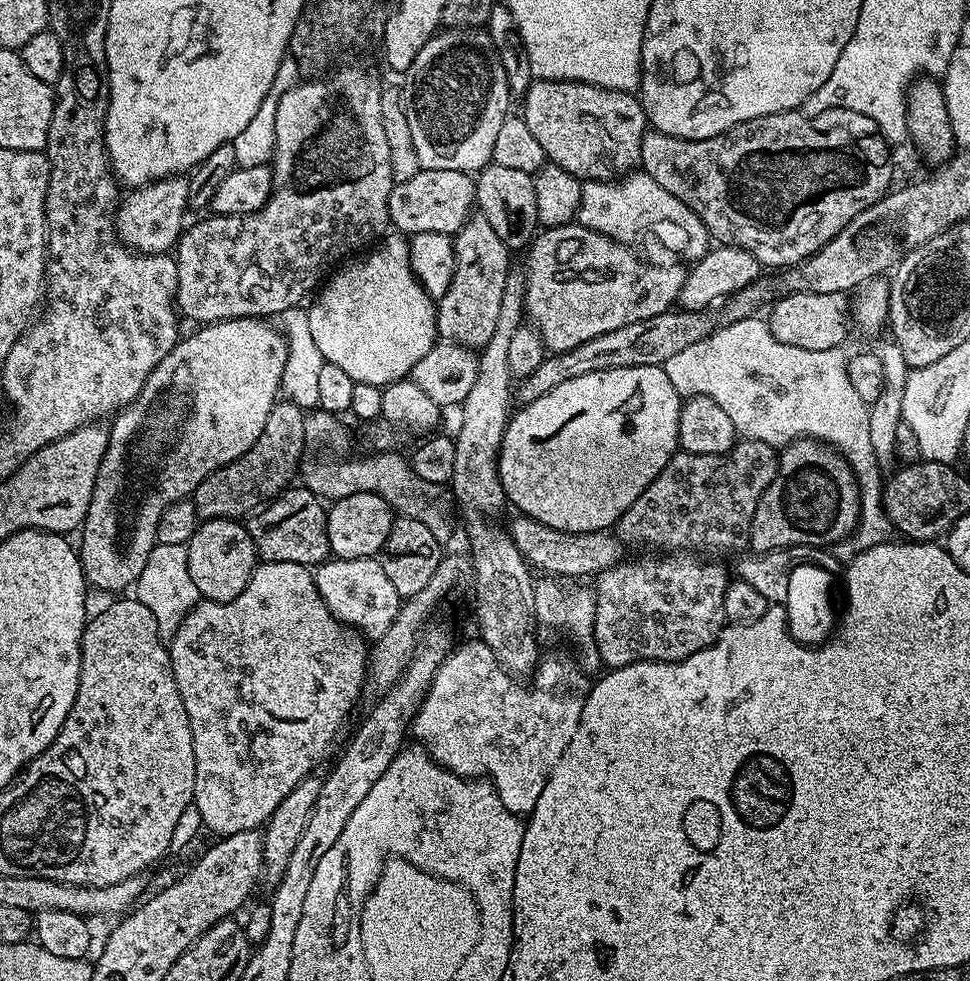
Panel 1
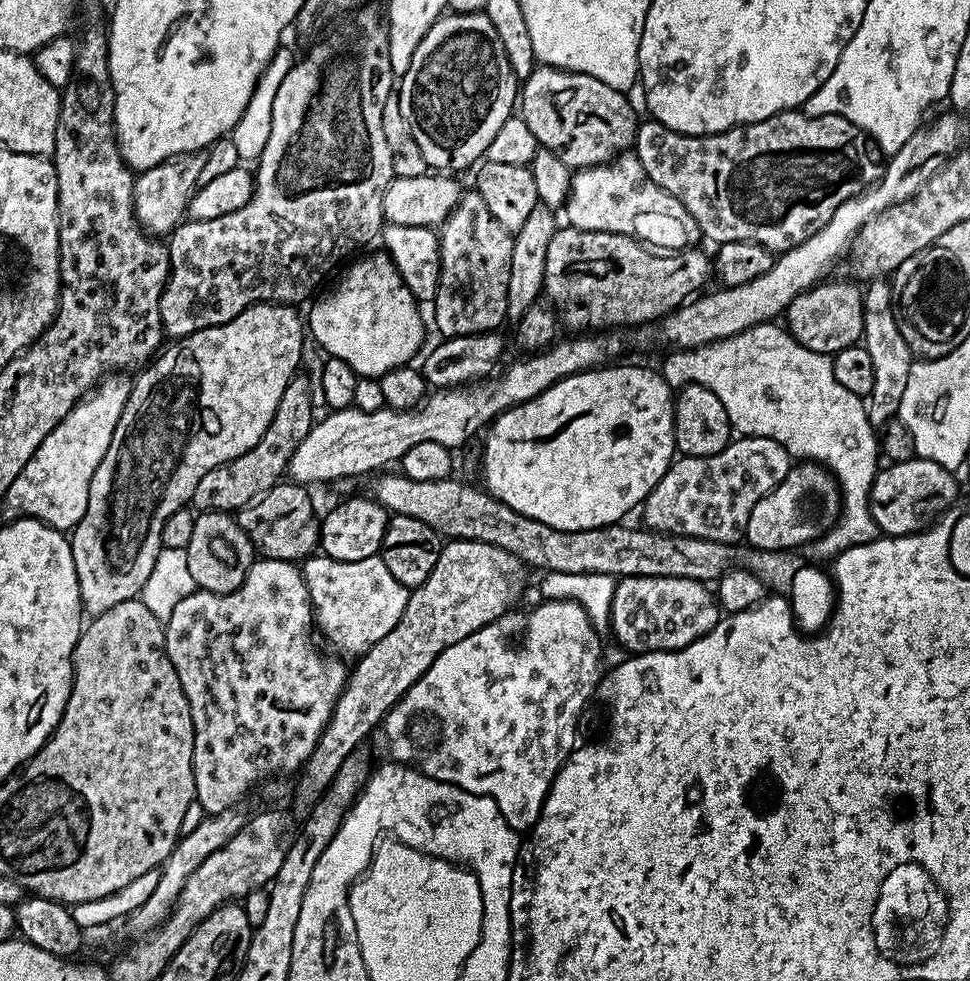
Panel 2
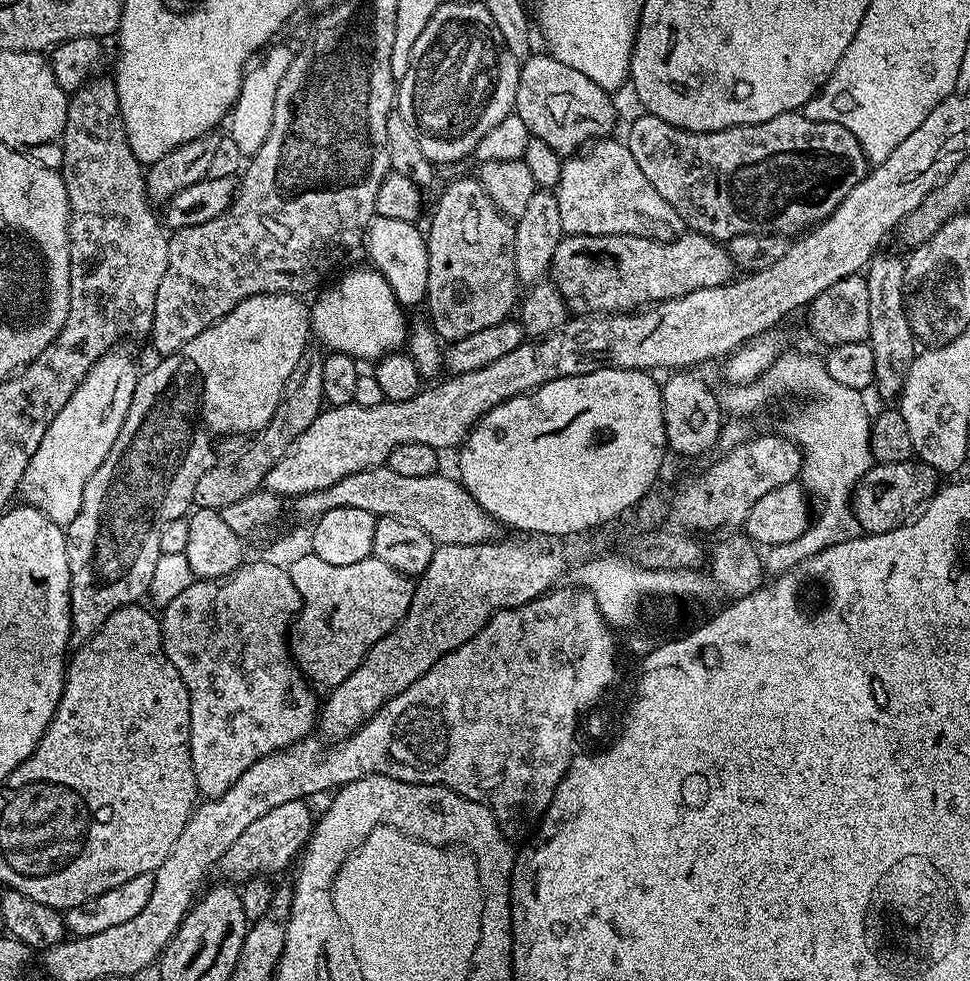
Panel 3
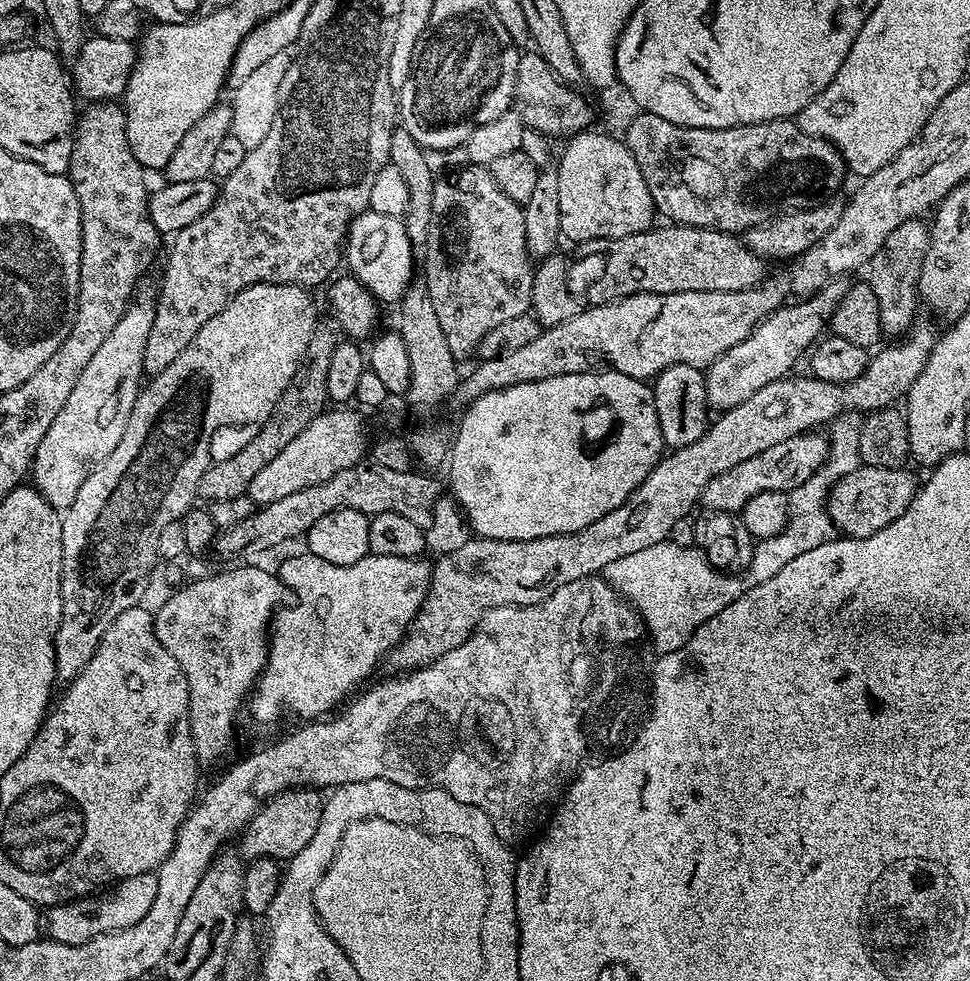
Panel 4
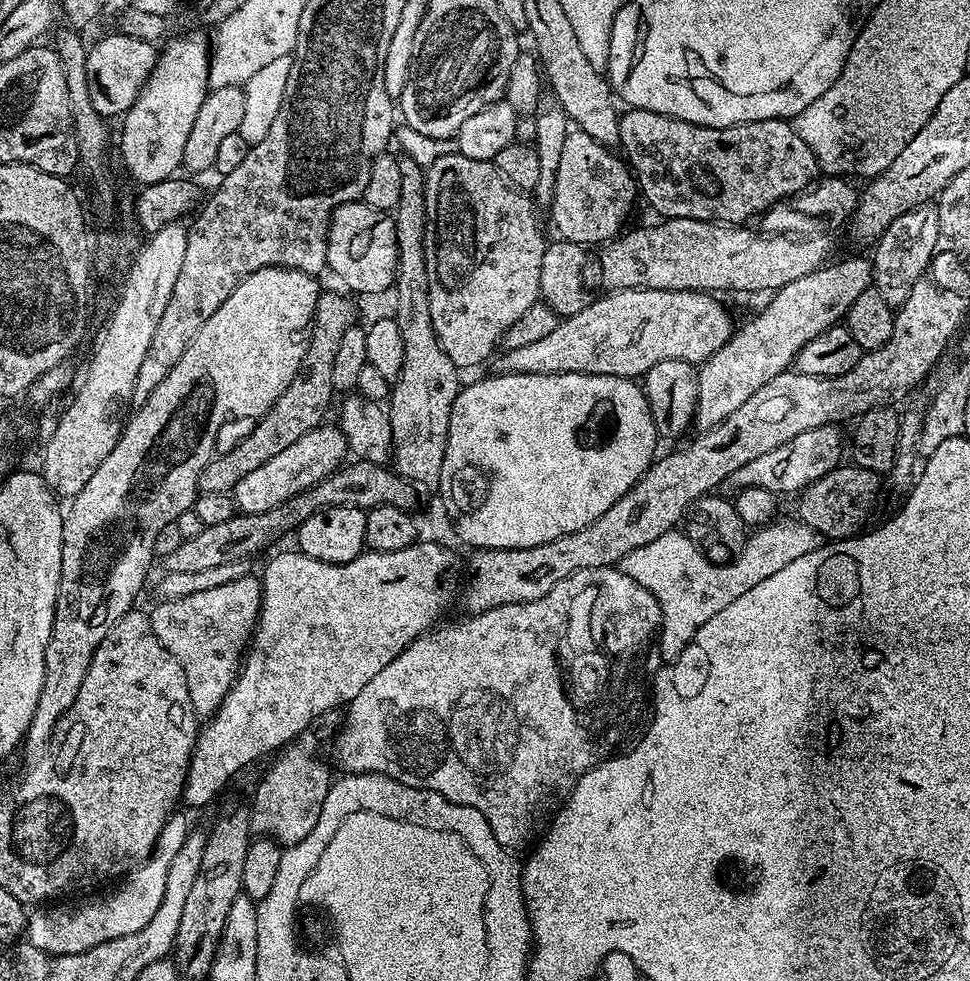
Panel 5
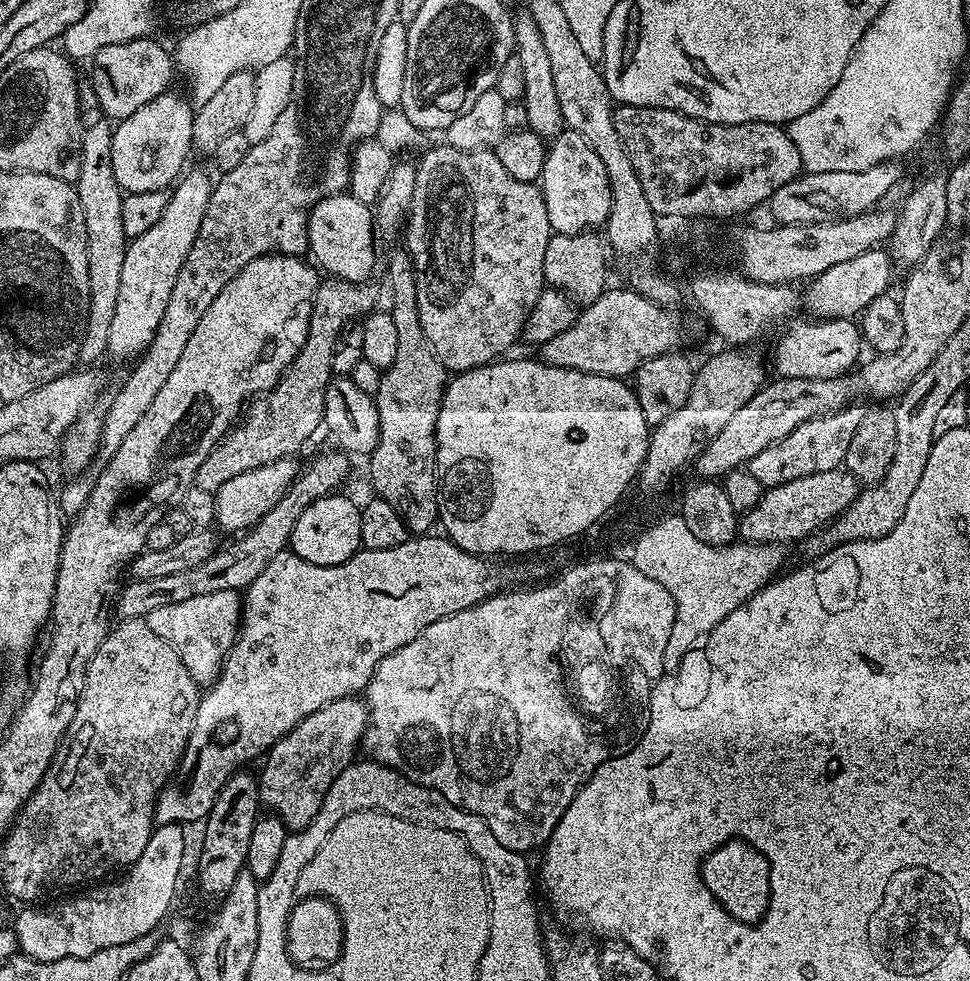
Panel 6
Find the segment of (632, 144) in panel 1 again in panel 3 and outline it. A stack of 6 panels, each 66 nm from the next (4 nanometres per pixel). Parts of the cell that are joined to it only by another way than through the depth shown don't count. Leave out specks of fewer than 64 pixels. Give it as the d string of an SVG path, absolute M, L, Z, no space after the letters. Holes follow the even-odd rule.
M534 52L520 65L514 112L526 122L535 139L546 142L561 158L571 158L589 142L613 135L616 108L608 96L611 96L609 89L586 78L582 70L574 70L569 64L554 59L551 53Z

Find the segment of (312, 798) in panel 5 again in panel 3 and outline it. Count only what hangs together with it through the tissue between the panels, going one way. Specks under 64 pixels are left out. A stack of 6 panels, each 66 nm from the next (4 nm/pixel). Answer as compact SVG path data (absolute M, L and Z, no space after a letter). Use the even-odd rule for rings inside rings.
M303 800L286 802L282 806L274 806L270 814L262 814L234 841L234 846L226 850L219 862L219 871L224 871L229 881L243 882L251 876L262 876L280 872L288 863L295 861L303 853L308 839L312 836L314 815Z

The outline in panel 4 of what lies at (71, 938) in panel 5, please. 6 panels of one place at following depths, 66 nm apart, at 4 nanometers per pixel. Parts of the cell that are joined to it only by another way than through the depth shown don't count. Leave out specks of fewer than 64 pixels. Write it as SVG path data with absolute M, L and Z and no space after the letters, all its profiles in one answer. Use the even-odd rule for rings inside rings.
M147 872L121 880L99 894L70 900L66 904L53 904L46 912L47 939L63 944L81 944L90 942L90 938L98 934L134 926L134 922L139 922L150 911L150 906L154 906L154 898L158 898L158 878L156 872Z

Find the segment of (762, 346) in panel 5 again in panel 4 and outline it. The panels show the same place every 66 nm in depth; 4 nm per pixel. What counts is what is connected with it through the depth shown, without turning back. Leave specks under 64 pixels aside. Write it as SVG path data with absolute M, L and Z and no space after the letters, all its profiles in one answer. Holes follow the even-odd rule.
M843 279L831 280L821 292L813 296L797 299L770 314L738 346L730 346L709 364L704 372L704 385L709 405L716 410L727 410L746 402L750 394L758 394L762 386L782 380L793 371L800 360L800 355L807 353L821 339L822 333L829 327L834 310L843 298L846 284Z

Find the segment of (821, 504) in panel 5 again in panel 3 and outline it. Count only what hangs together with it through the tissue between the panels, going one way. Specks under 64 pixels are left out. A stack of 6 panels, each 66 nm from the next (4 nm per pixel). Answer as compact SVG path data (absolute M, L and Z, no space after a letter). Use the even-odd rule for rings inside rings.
M907 460L897 464L873 463L868 473L859 477L850 497L852 513L860 523L861 533L877 536L889 532L905 523L914 510L927 505L928 500L938 490L936 484L937 469L929 464Z

